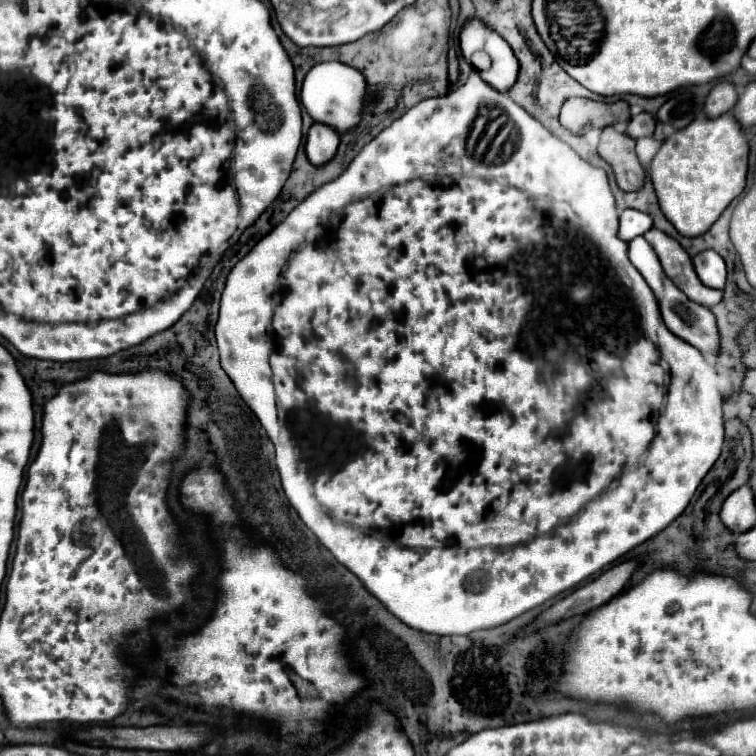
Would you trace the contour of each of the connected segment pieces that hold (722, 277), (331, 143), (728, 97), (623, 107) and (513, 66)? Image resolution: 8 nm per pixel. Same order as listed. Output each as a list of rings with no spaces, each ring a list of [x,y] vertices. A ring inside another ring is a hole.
[[[704,250],[698,256],[694,256],[694,268],[700,278],[700,282],[708,288],[722,290],[726,284],[726,264],[722,256],[718,256],[714,250]]]
[[[314,124],[308,132],[308,138],[306,138],[308,160],[314,166],[328,164],[330,158],[336,156],[338,144],[340,144],[340,136],[332,128],[326,128],[324,124]]]
[[[718,82],[708,98],[706,98],[706,104],[704,104],[704,116],[706,118],[718,118],[722,114],[728,114],[734,104],[738,100],[738,94],[736,94],[736,88],[728,82]]]
[[[570,98],[560,112],[560,124],[578,136],[592,128],[604,128],[616,122],[630,122],[630,106],[624,100],[606,104],[588,98]]]
[[[472,18],[464,26],[464,30],[460,34],[460,48],[462,48],[464,58],[468,58],[468,60],[474,52],[480,52],[480,50],[484,50],[490,56],[492,66],[478,74],[494,90],[508,92],[516,84],[520,64],[518,64],[512,48],[494,30],[486,28],[480,20]]]

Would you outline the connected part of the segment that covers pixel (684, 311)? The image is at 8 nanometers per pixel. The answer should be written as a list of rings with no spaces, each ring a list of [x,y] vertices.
[[[636,236],[634,240],[628,242],[628,258],[630,262],[638,268],[638,272],[644,276],[644,280],[648,282],[648,286],[652,288],[652,292],[658,298],[660,304],[660,312],[664,318],[664,324],[668,326],[668,330],[676,336],[680,336],[684,342],[692,344],[696,350],[702,352],[704,358],[708,358],[710,362],[716,360],[720,348],[720,334],[718,334],[718,326],[716,326],[716,316],[712,314],[712,310],[708,310],[706,306],[700,306],[696,302],[692,302],[682,290],[678,290],[674,286],[672,280],[668,280],[662,272],[662,266],[658,264],[658,258],[654,258],[654,250],[650,248],[650,244],[646,244],[646,240],[642,236]]]

